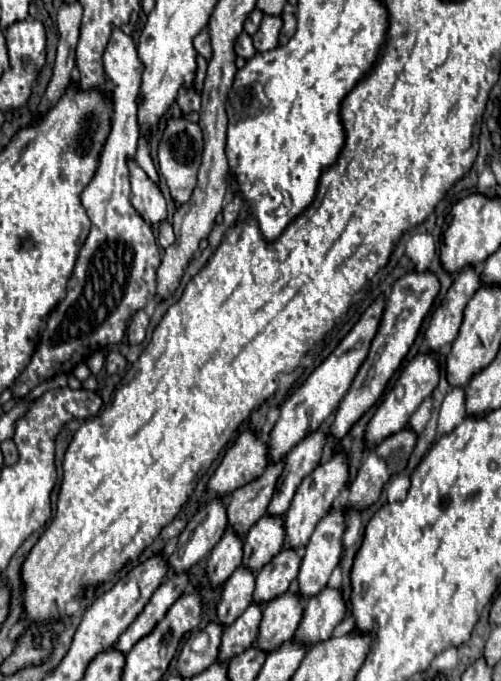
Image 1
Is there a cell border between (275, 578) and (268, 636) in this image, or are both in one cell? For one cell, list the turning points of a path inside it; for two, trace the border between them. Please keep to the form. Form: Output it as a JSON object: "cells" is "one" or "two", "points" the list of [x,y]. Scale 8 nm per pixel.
{"cells":"two","points":[[262,606],[265,606],[269,601],[276,599],[279,595],[283,595],[283,593],[293,588]]}

